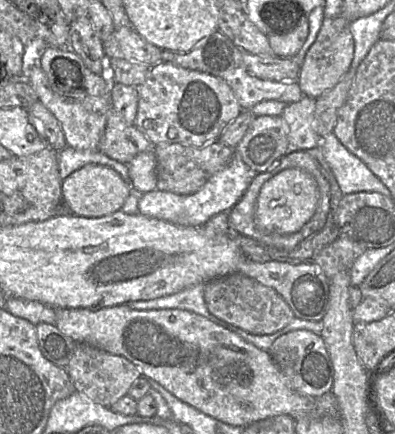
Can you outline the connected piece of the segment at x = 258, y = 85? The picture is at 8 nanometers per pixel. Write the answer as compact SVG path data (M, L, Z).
M219 30L186 53L162 50L162 62L173 63L186 69L201 71L223 79L233 90L241 112L249 111L251 107L262 101L276 100L288 104L297 102L304 96L298 81L278 82L251 75L245 67L243 51Z

